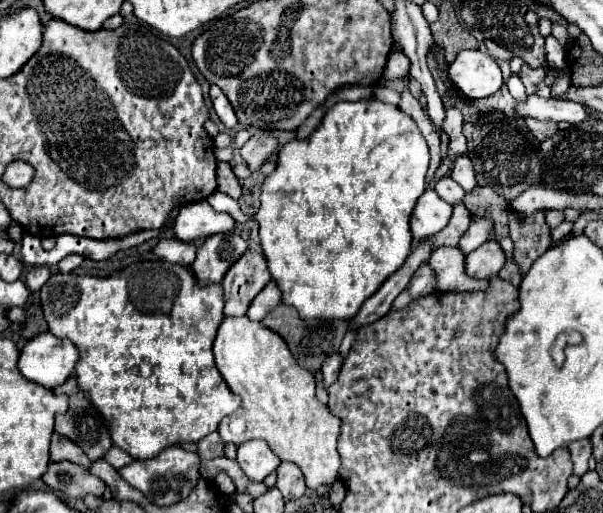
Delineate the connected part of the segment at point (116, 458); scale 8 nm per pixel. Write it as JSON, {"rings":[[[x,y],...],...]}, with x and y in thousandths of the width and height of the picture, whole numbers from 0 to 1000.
{"rings":[[[186,869],[171,893],[192,914],[209,908],[222,899],[222,893],[212,887],[207,879],[196,875],[192,869]]]}

